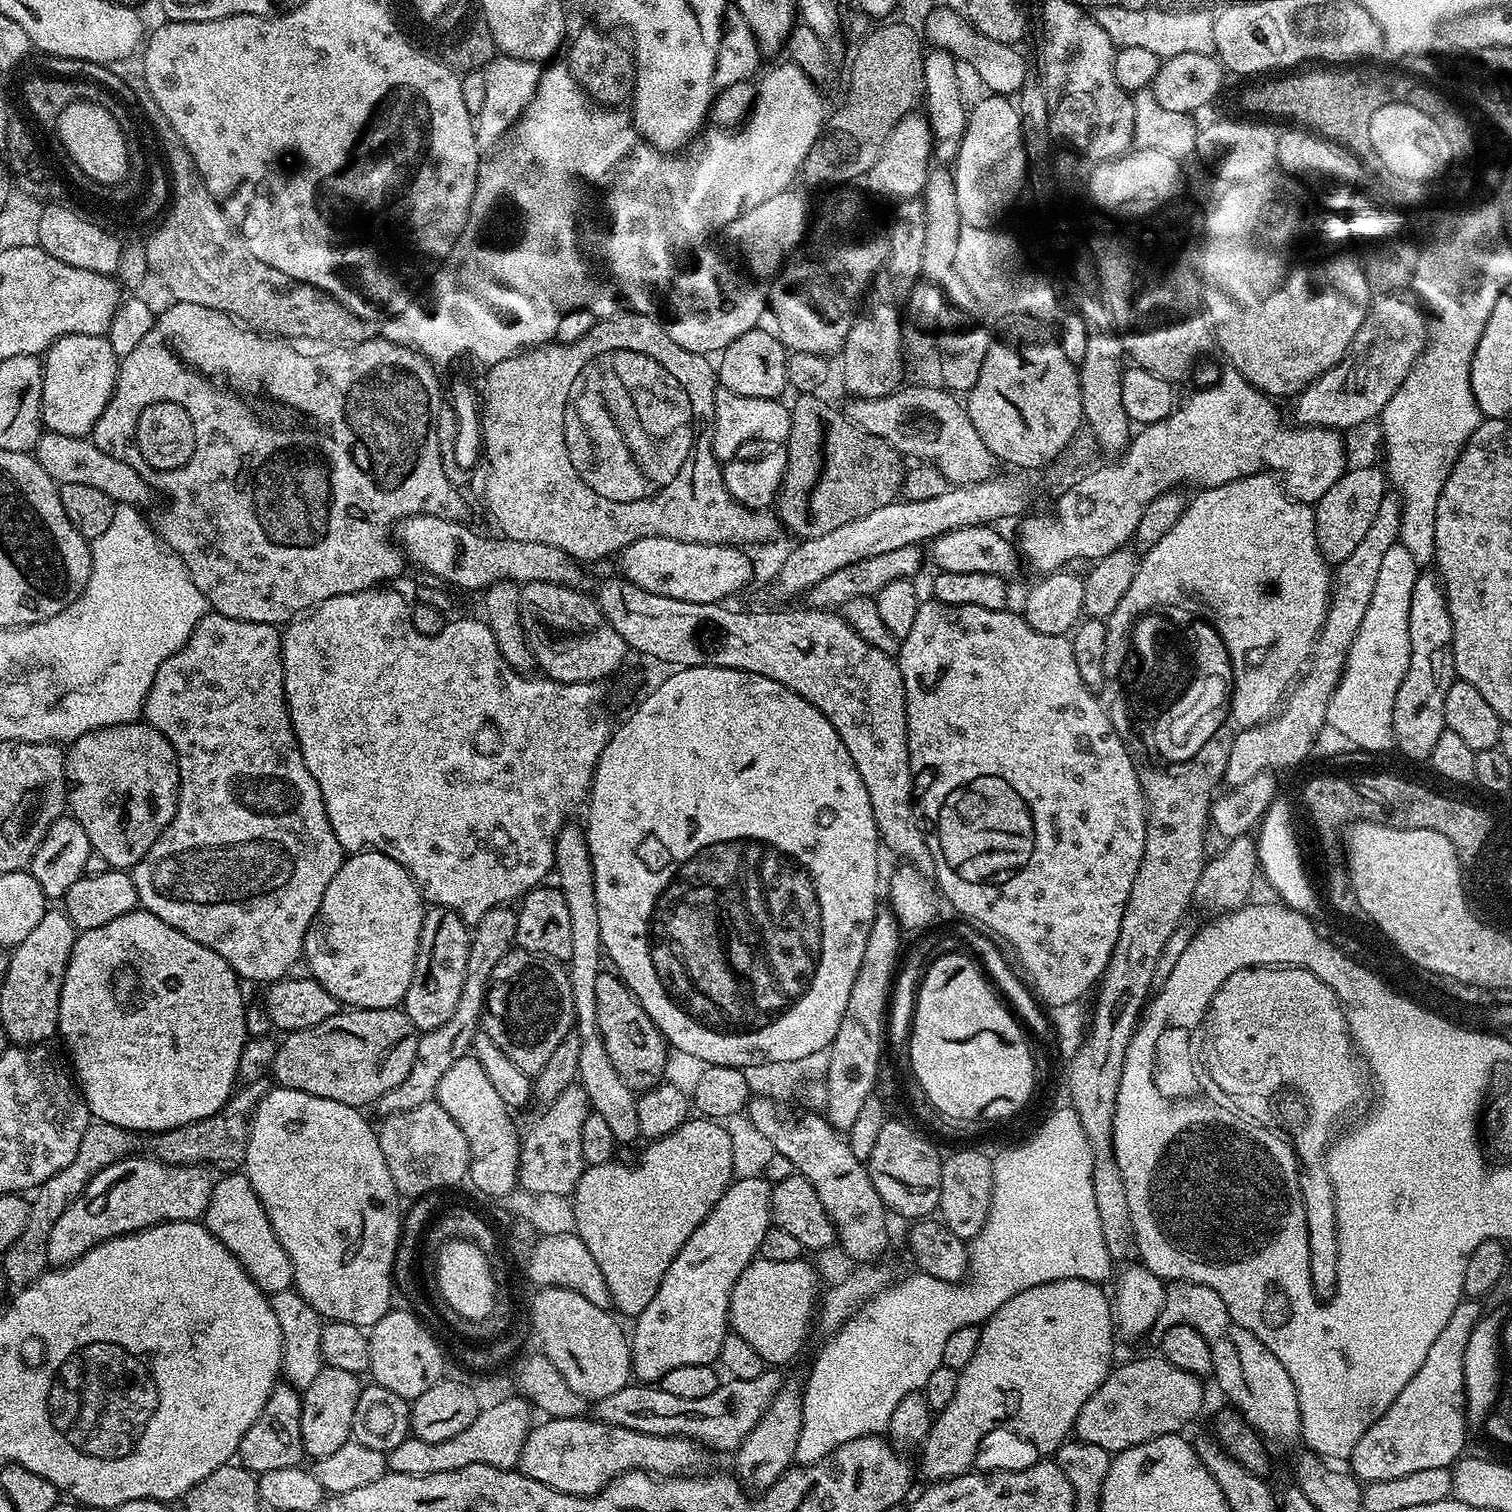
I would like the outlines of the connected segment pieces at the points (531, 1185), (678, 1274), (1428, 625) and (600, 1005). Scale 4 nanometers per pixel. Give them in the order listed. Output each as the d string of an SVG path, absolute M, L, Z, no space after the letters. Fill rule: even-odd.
M572 1083L543 1111L536 1125L523 1133L518 1184L523 1191L534 1195L554 1194L568 1198L586 1167L582 1158L582 1122L586 1122L590 1111L586 1090L579 1083Z
M757 1174L757 1176L744 1176L741 1180L740 1177L733 1179L728 1189L722 1194L722 1198L718 1198L714 1210L710 1210L710 1214L706 1214L706 1218L698 1226L698 1230L694 1230L694 1234L690 1234L690 1238L686 1238L686 1246L682 1246L682 1250L678 1250L678 1258L674 1258L674 1262L670 1262L670 1270L666 1270L666 1274L662 1278L662 1286L658 1286L658 1294L654 1294L650 1306L646 1306L646 1310L642 1310L642 1314L635 1317L634 1324L636 1324L636 1329L631 1329L630 1343L632 1345L632 1371L637 1381L658 1382L663 1376L670 1374L670 1370L675 1370L677 1366L690 1366L691 1364L719 1361L722 1342L730 1334L728 1307L730 1306L730 1296L734 1290L734 1284L738 1282L742 1270L746 1270L746 1266L750 1266L750 1262L757 1259L762 1246L762 1238L766 1238L766 1230L771 1224L772 1184L760 1174Z
M1421 571L1414 583L1413 597L1410 600L1409 632L1409 669L1406 670L1405 680L1398 687L1393 708L1394 744L1397 749L1400 747L1402 755L1409 756L1412 760L1427 761L1434 750L1434 742L1438 742L1438 734L1442 734L1446 730L1444 726L1446 690L1450 690L1453 680L1457 679L1454 654L1452 653L1452 623L1448 613L1448 603L1444 597L1444 586L1435 571Z
M601 970L598 974L594 982L594 995L598 997L596 1009L600 1037L602 1042L606 1042L606 1054L610 1054L614 1070L618 1070L618 1078L622 1078L622 1082L637 1093L661 1083L665 1079L664 1067L668 1064L670 1048L658 1026L654 1026L650 1014L642 1010L636 995L619 976L608 970Z

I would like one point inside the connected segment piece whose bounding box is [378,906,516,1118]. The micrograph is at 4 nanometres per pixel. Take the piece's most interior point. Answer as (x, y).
(494, 935)

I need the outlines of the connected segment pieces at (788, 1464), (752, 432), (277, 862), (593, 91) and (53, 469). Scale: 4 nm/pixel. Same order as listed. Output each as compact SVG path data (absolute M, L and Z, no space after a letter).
M785 1383L778 1390L774 1402L762 1414L758 1426L741 1442L739 1448L735 1449L736 1456L735 1475L745 1489L756 1494L767 1492L783 1472L793 1467L796 1458L796 1447L798 1446L798 1434L802 1434L802 1406L804 1405L804 1393L799 1387Z
M717 387L714 398L714 422L712 425L712 449L721 462L735 460L741 455L740 447L751 440L761 440L764 446L780 446L790 434L791 407L777 398L746 398L746 394L734 394L729 388Z
M212 612L201 618L188 641L177 652L170 654L166 662L162 662L162 666L158 666L158 674L154 674L154 682L150 686L150 694L144 703L142 716L167 738L170 746L174 746L180 775L178 806L170 826L166 826L166 830L156 839L154 846L150 846L148 853L130 870L143 911L162 918L162 922L174 926L182 934L194 938L194 942L226 958L226 962L236 971L241 981L257 980L261 986L285 979L290 966L301 960L304 955L306 930L314 914L318 914L318 906L322 906L322 894L326 894L326 886L330 886L334 874L338 874L346 859L345 850L330 826L330 818L322 802L322 790L318 790L314 774L306 770L306 762L300 753L300 743L292 729L288 703L284 697L281 643L282 632L275 624L242 622L238 618L226 618L221 612Z
M584 28L574 36L566 48L566 63L580 89L588 95L589 100L605 108L623 105L623 100L625 103L631 97L632 87L636 85L636 62L631 51L617 46L607 31L599 32L596 28Z
M45 431L36 444L34 455L42 470L46 470L46 474L50 474L57 485L94 486L94 490L102 490L102 494L106 494L117 504L144 506L148 499L153 499L152 489L134 469L118 458L98 450L91 439Z

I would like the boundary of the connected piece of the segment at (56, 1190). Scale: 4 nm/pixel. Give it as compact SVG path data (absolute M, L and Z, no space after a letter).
M269 1075L256 1078L254 1082L244 1084L229 1098L226 1107L219 1108L210 1118L202 1118L198 1122L190 1122L186 1126L171 1128L165 1132L145 1134L131 1132L113 1124L89 1123L86 1134L82 1134L82 1142L78 1145L78 1154L74 1154L70 1166L62 1166L58 1174L46 1178L46 1182L35 1189L33 1196L36 1197L31 1197L30 1200L26 1230L22 1230L20 1237L2 1253L2 1267L8 1275L9 1285L33 1284L39 1276L44 1275L49 1267L48 1239L50 1230L54 1230L54 1222L58 1222L60 1215L66 1211L66 1206L70 1206L70 1202L74 1202L74 1198L78 1198L82 1190L86 1190L90 1178L94 1178L94 1174L98 1174L106 1166L125 1160L127 1156L147 1154L166 1164L224 1168L220 1170L239 1169L246 1158L246 1146L250 1142L256 1107L273 1087L274 1082Z

